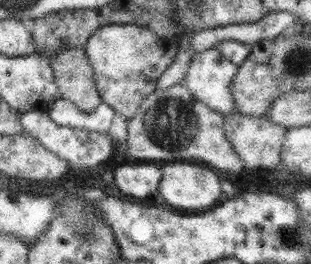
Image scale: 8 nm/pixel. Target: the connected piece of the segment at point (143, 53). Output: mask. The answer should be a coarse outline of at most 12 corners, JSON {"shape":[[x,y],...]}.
{"shape":[[100,26],[84,48],[101,101],[129,120],[178,38]]}

